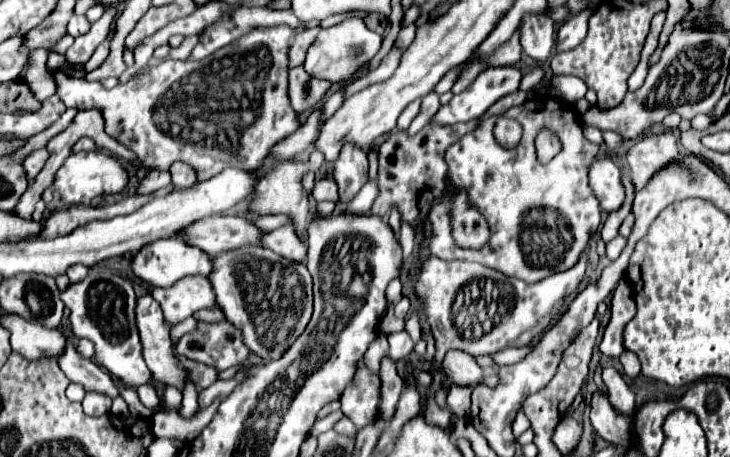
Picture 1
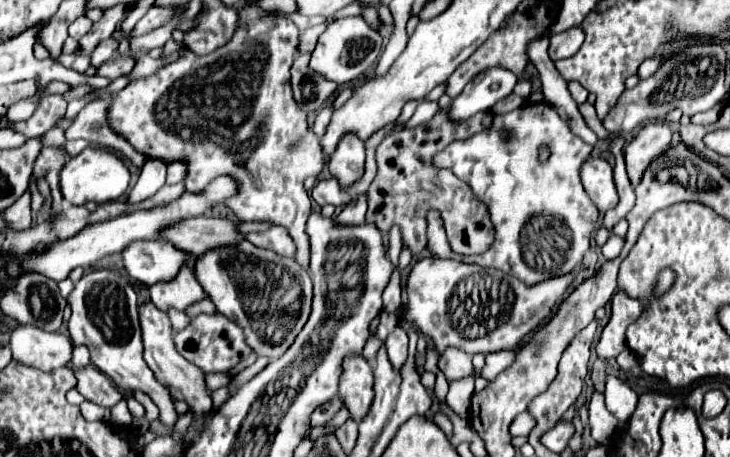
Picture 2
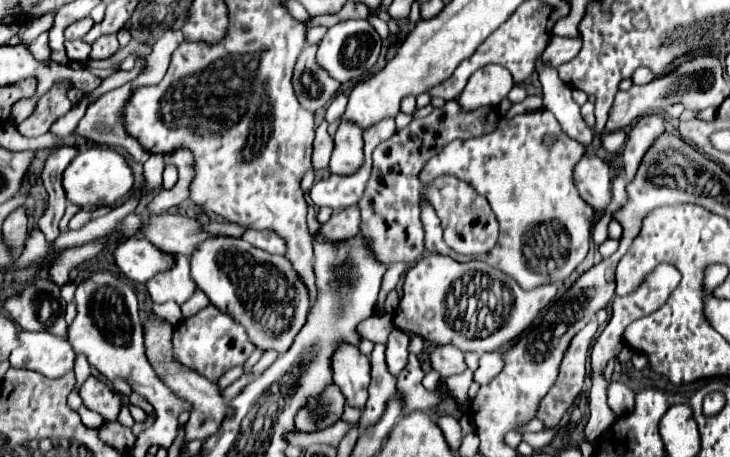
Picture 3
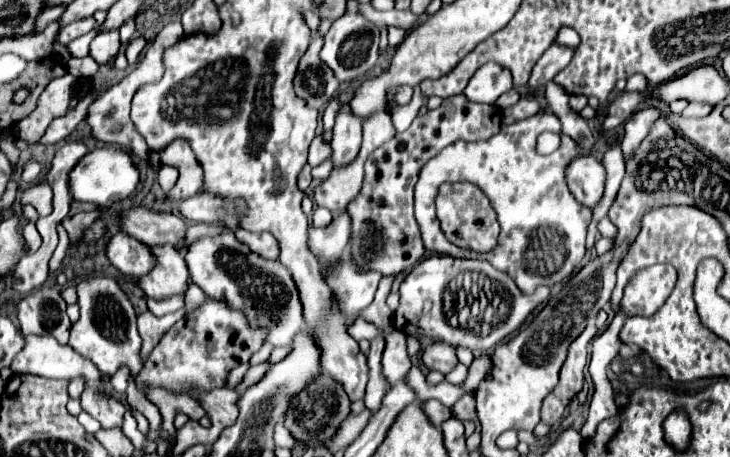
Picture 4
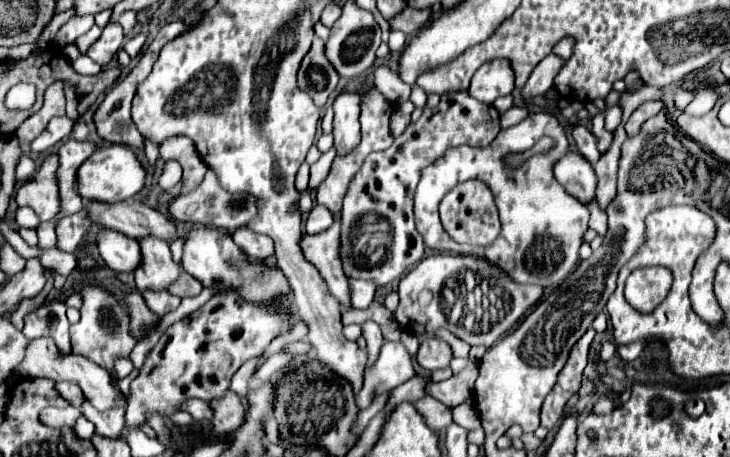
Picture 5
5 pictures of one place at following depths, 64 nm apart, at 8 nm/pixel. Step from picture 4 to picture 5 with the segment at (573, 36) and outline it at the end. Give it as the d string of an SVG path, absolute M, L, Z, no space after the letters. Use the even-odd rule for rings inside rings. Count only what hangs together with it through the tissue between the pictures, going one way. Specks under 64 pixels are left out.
M564 38L564 40L560 40L560 42L554 46L554 50L552 50L552 52L556 52L556 56L558 56L558 58L567 61L572 54L572 44L574 44L574 40L572 40L572 38Z

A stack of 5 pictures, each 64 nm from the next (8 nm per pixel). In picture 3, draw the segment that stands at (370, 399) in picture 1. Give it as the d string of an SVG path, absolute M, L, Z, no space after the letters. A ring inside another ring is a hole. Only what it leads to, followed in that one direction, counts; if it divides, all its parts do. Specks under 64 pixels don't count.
M338 344L334 354L330 356L330 368L334 384L346 396L350 406L364 406L368 398L370 384L370 362L368 356L360 354L360 350L352 344Z

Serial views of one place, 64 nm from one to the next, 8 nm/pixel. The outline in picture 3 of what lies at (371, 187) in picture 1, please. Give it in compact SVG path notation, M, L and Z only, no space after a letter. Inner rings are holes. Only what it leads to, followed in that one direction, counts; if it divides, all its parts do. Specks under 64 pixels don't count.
M356 206L352 208L344 208L340 212L336 212L322 228L320 228L320 238L322 240L330 240L334 244L350 240L358 234L358 212Z

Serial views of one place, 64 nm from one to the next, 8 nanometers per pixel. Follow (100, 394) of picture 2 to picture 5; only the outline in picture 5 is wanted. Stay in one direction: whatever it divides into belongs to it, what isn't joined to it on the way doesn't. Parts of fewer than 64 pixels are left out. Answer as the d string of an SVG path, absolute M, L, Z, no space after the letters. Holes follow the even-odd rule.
M88 402L82 404L82 414L96 426L96 434L104 438L120 438L124 428L124 408L114 408L112 412L96 412Z

